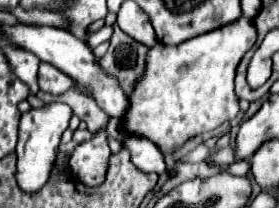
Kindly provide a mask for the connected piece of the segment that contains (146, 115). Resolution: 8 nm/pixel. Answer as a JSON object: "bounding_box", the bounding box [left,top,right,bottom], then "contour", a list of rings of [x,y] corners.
{"bounding_box":[122,16,256,156],"contour":[[[242,16],[240,20],[236,20],[236,24],[230,24],[228,28],[206,32],[204,36],[196,36],[178,46],[156,44],[156,48],[152,48],[146,54],[144,74],[140,76],[140,80],[134,82],[134,90],[128,98],[130,106],[122,116],[124,134],[144,136],[156,144],[162,156],[168,156],[174,154],[188,138],[210,132],[218,128],[222,122],[236,118],[240,106],[238,106],[238,96],[234,92],[234,74],[238,62],[254,46],[254,42],[256,42],[256,28],[252,28],[252,20]]]}

